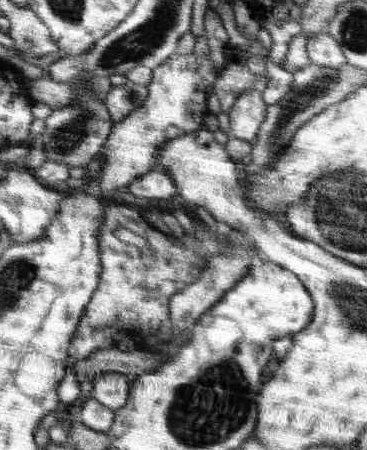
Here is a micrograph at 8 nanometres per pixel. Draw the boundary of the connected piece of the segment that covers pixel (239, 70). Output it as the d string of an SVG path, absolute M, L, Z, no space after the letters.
M229 64L214 82L213 92L218 96L222 112L227 113L235 106L236 98L246 90L262 92L268 86L268 70L263 74L252 73L245 65Z

